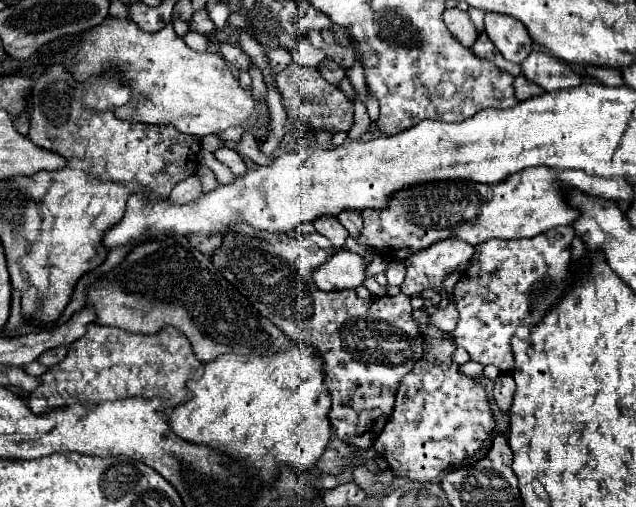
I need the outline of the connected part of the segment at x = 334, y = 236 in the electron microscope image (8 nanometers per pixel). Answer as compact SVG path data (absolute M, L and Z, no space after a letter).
M317 219L317 223L313 223L313 225L315 225L317 233L325 235L333 243L335 249L343 249L349 233L337 219Z

